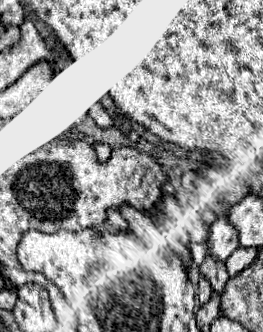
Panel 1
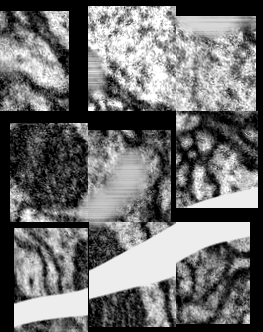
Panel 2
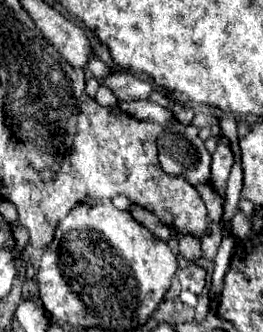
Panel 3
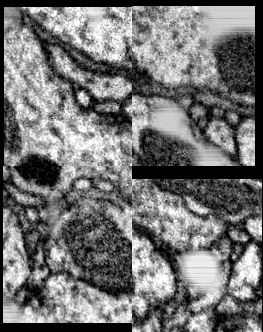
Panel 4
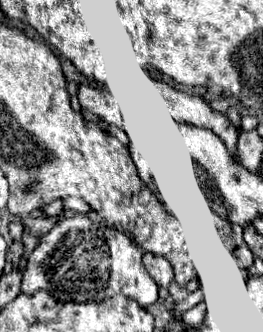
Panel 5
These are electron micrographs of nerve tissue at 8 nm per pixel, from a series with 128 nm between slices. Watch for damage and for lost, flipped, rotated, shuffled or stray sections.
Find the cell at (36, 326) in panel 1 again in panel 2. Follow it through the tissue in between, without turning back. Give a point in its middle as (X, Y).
(28, 266)

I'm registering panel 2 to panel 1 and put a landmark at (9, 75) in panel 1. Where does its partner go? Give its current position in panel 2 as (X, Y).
(2, 70)

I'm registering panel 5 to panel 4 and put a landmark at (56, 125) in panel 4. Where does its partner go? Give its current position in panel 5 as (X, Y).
(50, 135)

